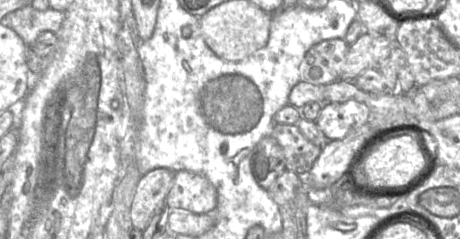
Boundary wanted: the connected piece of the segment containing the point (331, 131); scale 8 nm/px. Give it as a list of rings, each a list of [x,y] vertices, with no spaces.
[[[357,101],[326,102],[315,123],[327,141],[340,140],[365,125],[369,113],[369,108]]]

